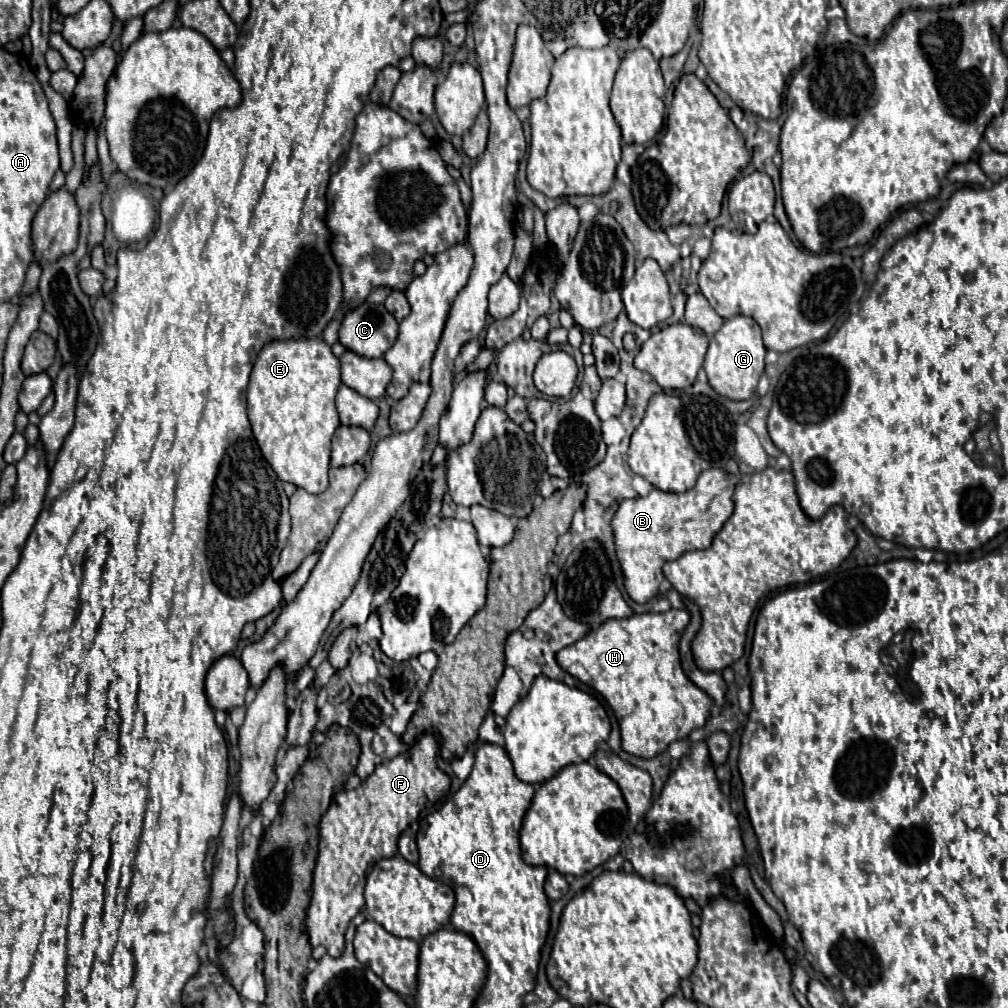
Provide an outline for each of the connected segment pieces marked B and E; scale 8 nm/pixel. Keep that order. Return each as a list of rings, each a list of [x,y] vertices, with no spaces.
[[[710,468],[704,470],[696,480],[696,486],[684,494],[652,488],[648,496],[620,502],[612,518],[612,528],[616,554],[626,578],[626,592],[634,602],[644,604],[658,594],[658,588],[664,582],[664,562],[676,560],[690,550],[704,550],[712,544],[714,536],[734,512],[732,494],[738,482],[738,476],[724,468]]]
[[[290,338],[272,340],[258,354],[248,382],[248,418],[254,438],[266,462],[274,468],[282,482],[304,488],[310,494],[320,494],[328,486],[330,438],[340,426],[334,396],[340,386],[340,362],[322,338]]]

